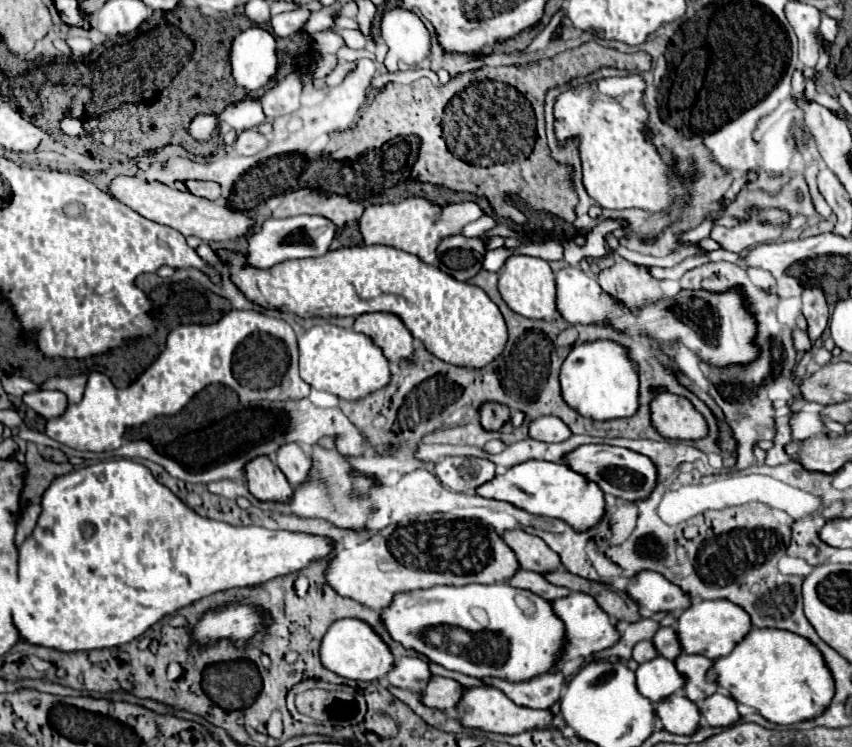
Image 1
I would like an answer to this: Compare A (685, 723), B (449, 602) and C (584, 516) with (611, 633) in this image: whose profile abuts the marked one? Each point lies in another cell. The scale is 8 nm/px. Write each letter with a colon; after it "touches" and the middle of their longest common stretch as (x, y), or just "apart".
A: apart
B: touches (563, 633)
C: apart

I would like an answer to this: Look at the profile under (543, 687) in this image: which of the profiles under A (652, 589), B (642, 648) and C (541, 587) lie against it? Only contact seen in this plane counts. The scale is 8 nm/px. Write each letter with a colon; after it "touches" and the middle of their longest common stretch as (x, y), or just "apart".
A: apart
B: apart
C: apart

